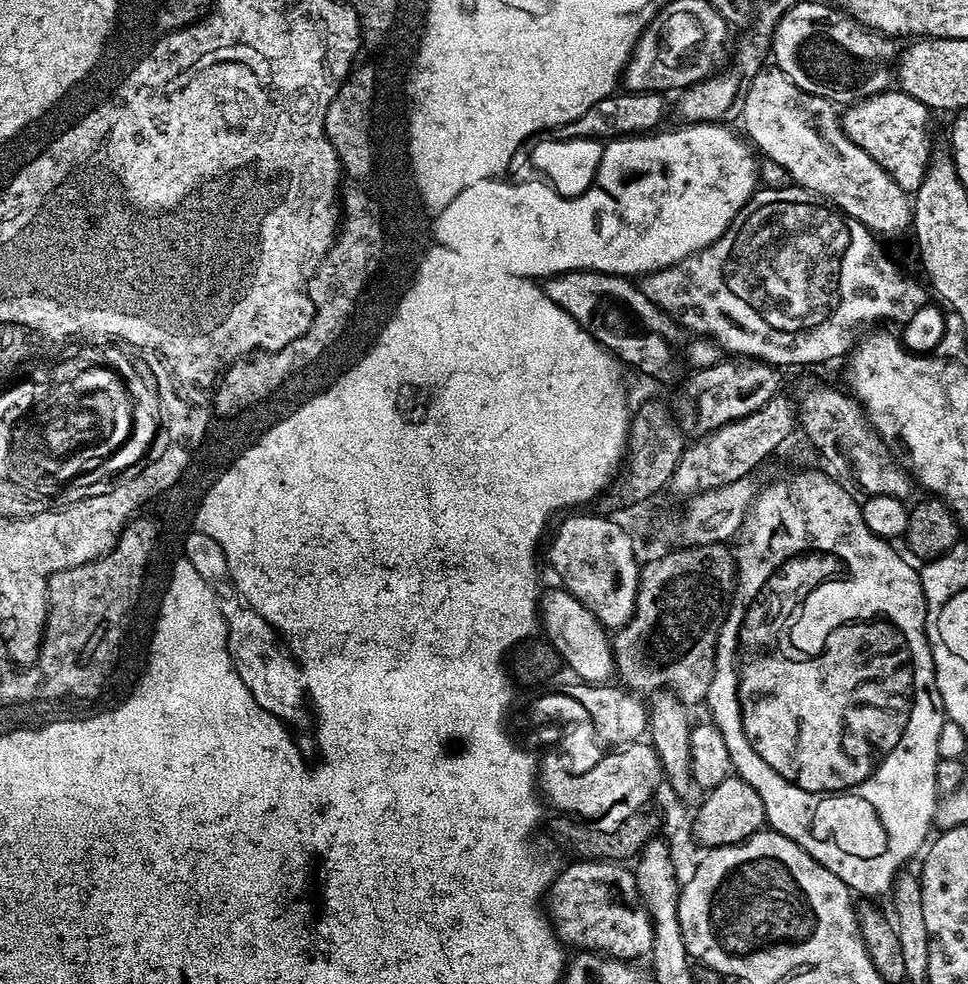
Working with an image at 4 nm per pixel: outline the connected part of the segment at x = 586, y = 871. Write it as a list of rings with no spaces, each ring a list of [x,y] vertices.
[[[577,859],[575,863],[557,871],[556,878],[546,893],[546,911],[556,935],[565,945],[573,944],[573,949],[599,952],[613,956],[616,960],[636,962],[639,961],[639,956],[647,957],[652,951],[654,930],[648,910],[640,899],[633,869],[614,860]]]

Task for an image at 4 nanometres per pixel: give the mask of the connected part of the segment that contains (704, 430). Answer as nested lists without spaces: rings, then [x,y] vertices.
[[[724,358],[719,364],[709,368],[695,369],[691,373],[693,376],[689,378],[684,389],[681,390],[676,404],[674,403],[676,419],[679,420],[680,428],[684,431],[685,437],[703,438],[735,420],[754,414],[754,410],[762,410],[762,406],[766,406],[766,402],[770,402],[770,398],[774,398],[781,391],[780,372],[779,367],[747,358]]]

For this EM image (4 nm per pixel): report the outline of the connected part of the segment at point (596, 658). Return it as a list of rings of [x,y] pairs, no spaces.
[[[555,586],[540,597],[539,623],[545,632],[547,643],[557,657],[573,672],[577,681],[586,684],[606,684],[616,676],[616,659],[612,653],[612,636],[609,629],[599,621],[563,586]]]

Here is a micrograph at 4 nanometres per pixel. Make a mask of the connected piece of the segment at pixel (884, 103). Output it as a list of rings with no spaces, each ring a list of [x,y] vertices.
[[[889,90],[847,105],[842,112],[842,123],[844,133],[852,142],[862,146],[878,166],[885,168],[903,192],[914,194],[918,186],[922,186],[922,178],[934,152],[928,137],[928,116],[930,109],[918,102],[918,98],[908,92]]]

